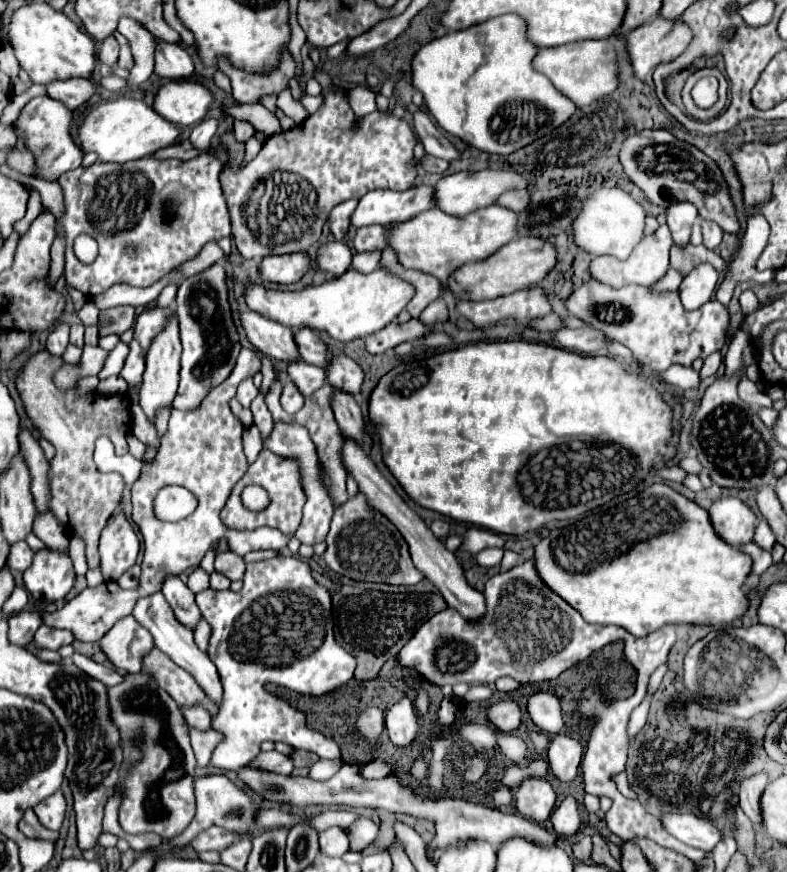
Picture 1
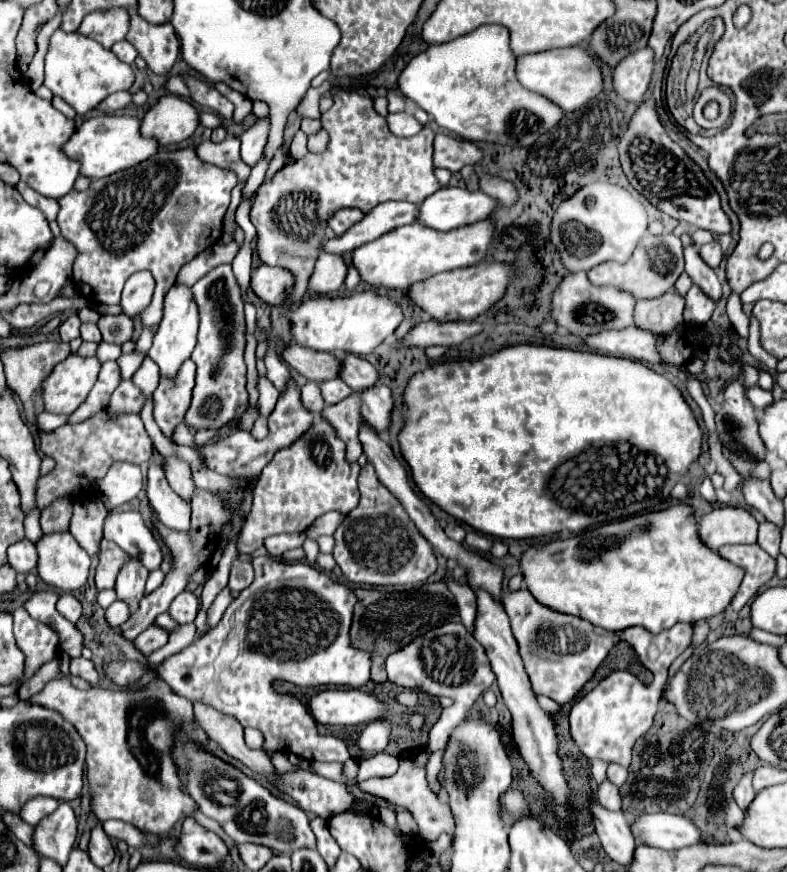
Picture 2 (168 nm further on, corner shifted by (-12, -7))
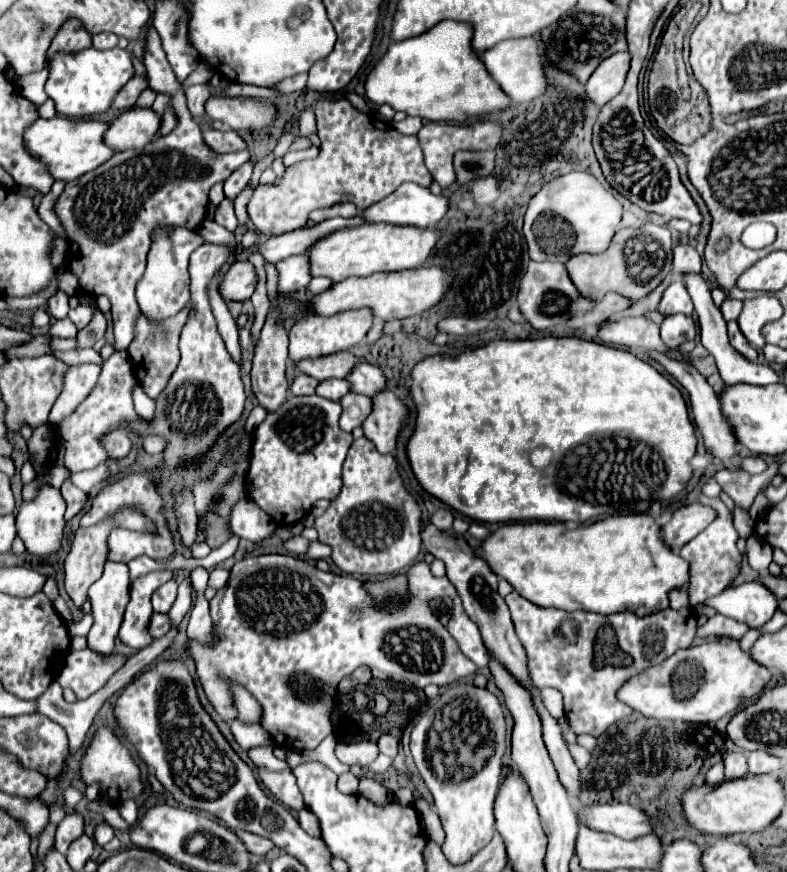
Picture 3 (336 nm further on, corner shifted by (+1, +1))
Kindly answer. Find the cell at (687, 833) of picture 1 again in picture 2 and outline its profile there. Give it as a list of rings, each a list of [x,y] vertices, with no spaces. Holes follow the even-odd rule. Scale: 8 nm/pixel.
[[[641,814],[629,824],[635,840],[643,846],[675,850],[687,844],[703,842],[701,832],[695,824],[683,816],[675,814]]]

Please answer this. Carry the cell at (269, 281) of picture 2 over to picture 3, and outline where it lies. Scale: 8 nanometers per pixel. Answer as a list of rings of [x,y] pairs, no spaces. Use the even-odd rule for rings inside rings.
[[[242,260],[232,264],[220,286],[220,292],[226,302],[228,300],[244,302],[254,294],[256,284],[258,284],[258,274],[254,274],[254,266],[248,260]]]

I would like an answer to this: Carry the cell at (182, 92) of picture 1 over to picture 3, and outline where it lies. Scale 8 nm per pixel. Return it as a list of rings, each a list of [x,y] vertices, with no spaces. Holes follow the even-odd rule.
[[[134,106],[122,112],[108,128],[104,142],[110,144],[116,152],[128,148],[146,146],[160,130],[162,116],[158,116],[152,108]]]

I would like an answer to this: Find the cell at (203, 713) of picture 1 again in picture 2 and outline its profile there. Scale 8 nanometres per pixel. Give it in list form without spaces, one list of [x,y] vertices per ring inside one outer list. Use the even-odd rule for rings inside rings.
[[[291,772],[281,774],[277,784],[281,792],[297,802],[305,812],[313,812],[321,818],[331,818],[333,814],[345,812],[353,806],[353,796],[345,784],[321,778],[313,772]]]

